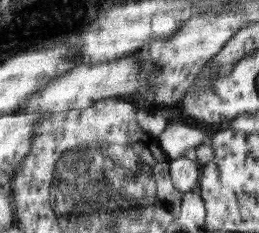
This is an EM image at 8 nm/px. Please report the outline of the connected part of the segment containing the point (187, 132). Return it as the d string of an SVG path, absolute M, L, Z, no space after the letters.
M177 123L166 126L166 129L158 136L158 143L166 155L176 159L185 157L184 153L188 149L204 144L206 137L208 138L208 135L199 128Z

